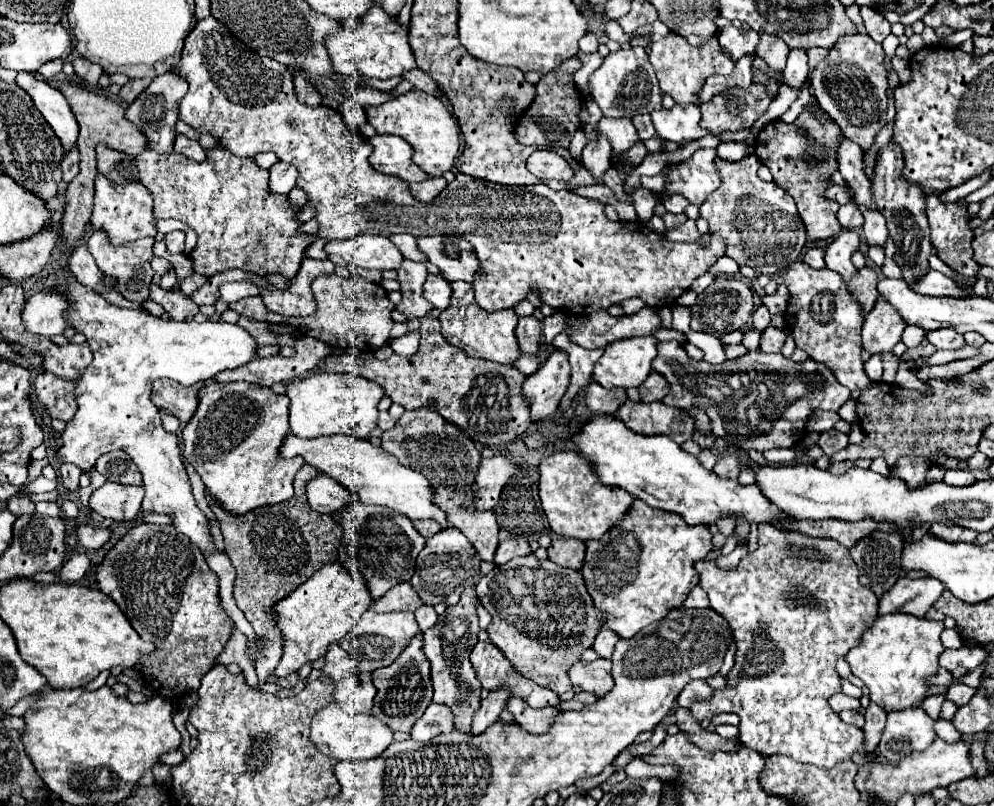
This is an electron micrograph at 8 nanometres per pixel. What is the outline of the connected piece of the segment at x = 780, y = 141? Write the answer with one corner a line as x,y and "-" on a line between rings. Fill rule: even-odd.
802,113
792,125
786,125
780,119
772,121
756,137
754,149
758,159
772,171
776,185
780,185
786,193
794,197
798,205
798,215
802,217
810,243
832,241
838,237
842,229
836,219
836,211
840,205
836,201
824,199
824,191
830,187
828,177
838,169
836,147
840,137
842,137
840,127
826,113
820,113
820,117
-
798,125
808,129
810,139
804,139
798,135

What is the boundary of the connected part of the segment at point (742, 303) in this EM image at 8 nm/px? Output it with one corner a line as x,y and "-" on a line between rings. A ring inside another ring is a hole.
716,279
704,293
698,295
698,299
690,311
692,311
690,327
694,331
702,331
702,333
722,337
730,331
746,327
746,323
754,311
754,293
740,279

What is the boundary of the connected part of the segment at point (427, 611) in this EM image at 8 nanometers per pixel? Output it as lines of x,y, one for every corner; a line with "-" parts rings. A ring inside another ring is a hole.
424,605
424,607
418,609
414,615
416,615
416,621
418,621
420,631
426,631
426,629
434,627
434,623
436,623
436,619
438,619
434,607
430,607
430,605

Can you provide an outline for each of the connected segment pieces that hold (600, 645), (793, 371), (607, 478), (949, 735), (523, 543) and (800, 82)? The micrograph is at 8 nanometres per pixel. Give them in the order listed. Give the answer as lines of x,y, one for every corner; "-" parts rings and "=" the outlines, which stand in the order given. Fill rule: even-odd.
602,629
602,631
598,633
598,637
596,637
592,649
598,653
598,657
602,657
602,659
610,659
610,655
612,655
616,643
618,643
616,633
610,631
610,629
=
658,341
658,355
654,357
652,369
670,383
670,391
666,399
662,399
666,405
674,405
686,411
690,407
706,411
712,421
714,439
726,439
726,443
734,443
734,447
742,449
766,451
774,447
796,447
812,411
838,411
850,399
850,389
842,387
828,367
812,359
806,363
792,363
780,353
772,355
750,351
740,361
734,359
716,367
706,361
694,361
688,357
682,343
678,341
-
722,371
728,375
738,373
742,391
722,389
722,385
716,387
714,375
718,373
718,377
722,377
=
596,415
590,423
584,425
582,433
572,437
572,443
580,449
580,455
584,455
594,467
598,477
602,479
604,485
616,485
624,491
628,491
630,495
646,501
650,507
656,509
664,509
670,513
680,515
688,525
716,525
716,521
722,515
742,515
748,517
748,523
752,525
760,525
760,523
768,523
768,525
778,525
778,521
792,521
790,515
786,515
782,509
774,507
774,503
770,503
764,495
762,489
758,485
740,485
738,479
722,479
718,477
714,471
708,471
702,467
702,463
680,449
678,443
674,443
672,439
668,439
666,435
638,435
634,431
630,431
618,417
610,417
610,415
=
936,719
936,721
934,721
934,731
936,731
936,735
938,735
938,737
942,737
942,739
944,739
944,741
948,741
948,743
954,743
954,741
958,741
958,739
960,739
960,733
958,733
958,731
954,731
954,727
950,725
950,721
=
512,537
512,539
504,539
500,541
498,549
496,549
496,565
504,565
514,557
524,557
530,555
530,545
524,537
=
792,49
788,55
788,65
784,69
784,85
792,89
802,89
808,81
810,67
808,67
808,55
804,49

